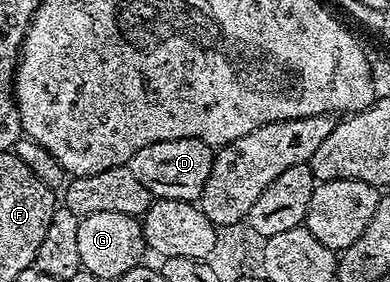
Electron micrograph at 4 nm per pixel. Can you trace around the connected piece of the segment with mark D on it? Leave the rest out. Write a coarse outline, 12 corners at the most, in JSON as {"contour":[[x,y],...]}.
{"contour":[[200,139],[158,141],[127,167],[156,199],[196,203],[216,160]]}

